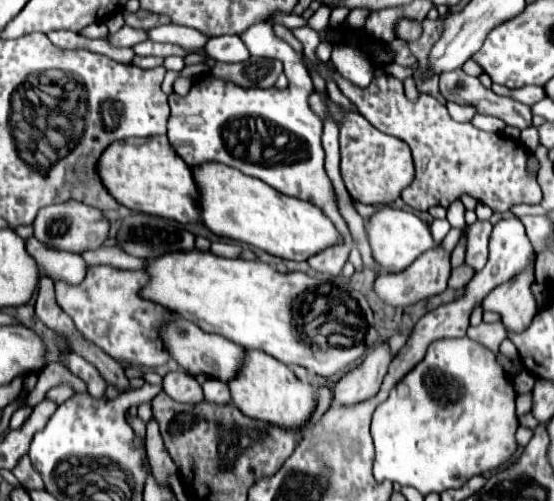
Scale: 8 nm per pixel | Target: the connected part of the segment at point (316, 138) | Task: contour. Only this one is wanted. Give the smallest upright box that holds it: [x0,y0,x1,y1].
[168,23,354,277]

